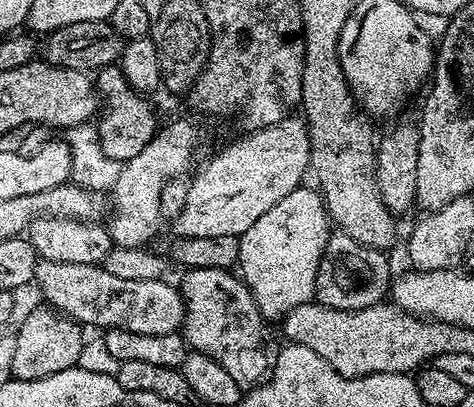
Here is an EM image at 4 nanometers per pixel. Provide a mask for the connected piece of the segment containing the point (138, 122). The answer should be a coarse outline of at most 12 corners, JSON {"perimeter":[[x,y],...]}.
{"perimeter":[[119,63],[97,68],[102,150],[121,162],[156,137],[149,97]]}

